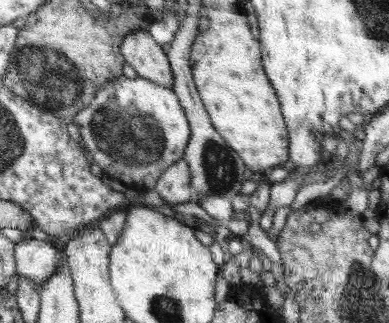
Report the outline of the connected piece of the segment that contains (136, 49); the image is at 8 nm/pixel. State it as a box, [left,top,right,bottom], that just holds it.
[122,30,175,88]

